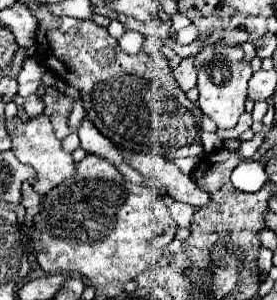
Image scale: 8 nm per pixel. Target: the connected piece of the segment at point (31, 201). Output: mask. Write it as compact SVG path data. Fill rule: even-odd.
M30 178L22 184L22 202L20 202L26 208L26 224L28 226L32 226L34 214L40 212L40 196L32 190L32 184L34 184L34 178Z

